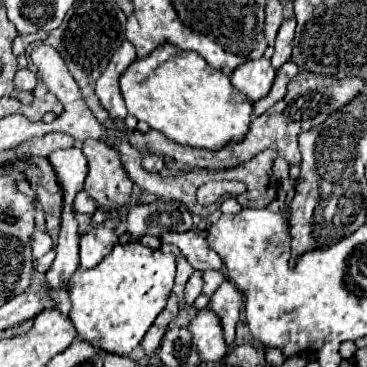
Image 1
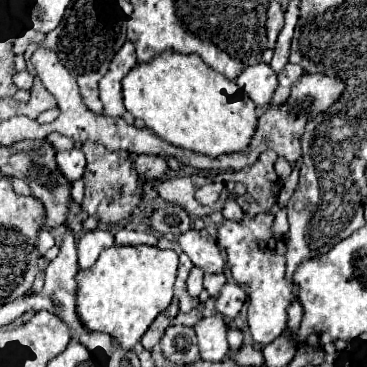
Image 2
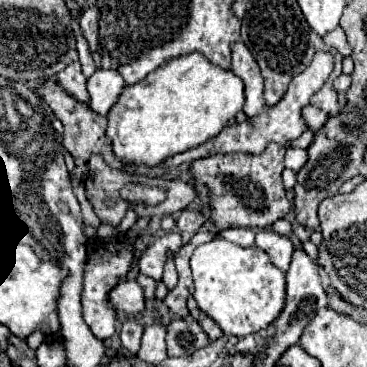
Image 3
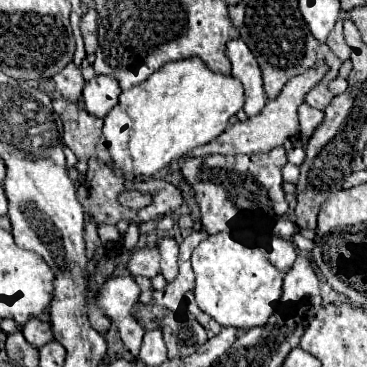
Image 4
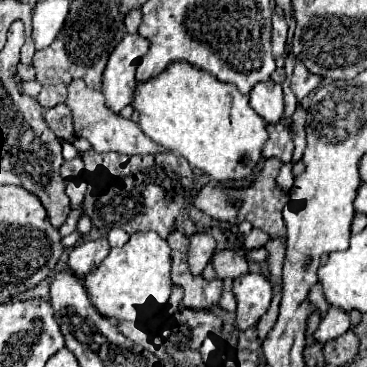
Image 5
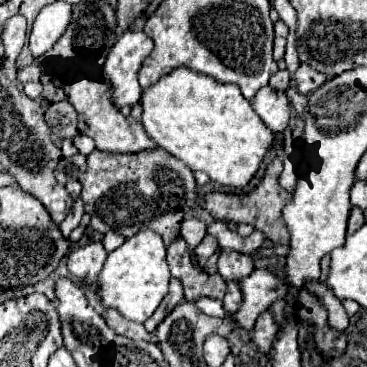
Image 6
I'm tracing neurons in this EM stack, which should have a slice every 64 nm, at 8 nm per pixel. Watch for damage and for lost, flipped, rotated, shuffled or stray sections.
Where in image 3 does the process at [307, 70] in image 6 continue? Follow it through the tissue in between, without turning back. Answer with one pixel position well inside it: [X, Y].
[71, 80]

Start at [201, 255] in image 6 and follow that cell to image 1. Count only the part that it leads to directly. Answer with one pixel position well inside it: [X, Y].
[194, 288]

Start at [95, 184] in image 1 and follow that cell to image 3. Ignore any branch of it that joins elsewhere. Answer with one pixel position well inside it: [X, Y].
[246, 190]

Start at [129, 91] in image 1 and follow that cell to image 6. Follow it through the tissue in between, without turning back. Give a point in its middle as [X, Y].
[207, 124]

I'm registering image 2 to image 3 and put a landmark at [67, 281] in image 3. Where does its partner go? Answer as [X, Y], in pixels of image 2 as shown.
[299, 281]

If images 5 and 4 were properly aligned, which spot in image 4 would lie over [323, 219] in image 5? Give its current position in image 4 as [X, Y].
[43, 219]

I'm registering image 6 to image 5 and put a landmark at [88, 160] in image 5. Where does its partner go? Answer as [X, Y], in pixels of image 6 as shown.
[88, 160]

